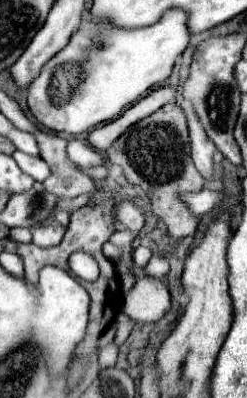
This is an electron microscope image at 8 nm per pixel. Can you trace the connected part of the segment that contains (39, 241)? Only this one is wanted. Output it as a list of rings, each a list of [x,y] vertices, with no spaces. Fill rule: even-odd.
[[[52,221],[50,225],[36,227],[32,241],[34,241],[36,245],[40,245],[40,247],[54,247],[54,245],[58,245],[58,243],[62,241],[64,231],[66,231],[66,229],[64,229],[62,225],[58,225],[56,221]]]

